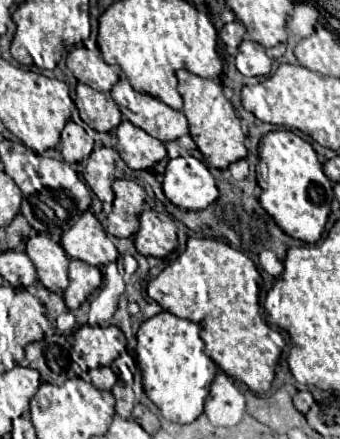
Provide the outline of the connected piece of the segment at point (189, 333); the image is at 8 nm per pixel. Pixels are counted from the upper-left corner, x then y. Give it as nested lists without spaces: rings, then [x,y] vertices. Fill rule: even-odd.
[[[168,311],[144,321],[138,329],[136,359],[148,399],[174,423],[192,423],[204,409],[204,399],[216,375],[216,363],[204,353],[200,325],[180,319]]]

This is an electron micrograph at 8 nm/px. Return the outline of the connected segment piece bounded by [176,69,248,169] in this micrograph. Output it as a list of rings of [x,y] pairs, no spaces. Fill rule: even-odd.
[[[186,69],[176,71],[178,77],[178,93],[184,99],[184,115],[190,125],[190,137],[194,139],[196,147],[200,149],[204,161],[210,167],[216,169],[228,169],[230,163],[246,157],[246,145],[244,145],[244,131],[240,125],[240,119],[236,117],[236,111],[232,103],[224,97],[222,85],[214,83],[212,79],[198,77]]]

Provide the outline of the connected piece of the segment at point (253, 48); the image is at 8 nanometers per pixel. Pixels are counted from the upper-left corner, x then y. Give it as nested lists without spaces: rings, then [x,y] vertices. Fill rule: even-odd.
[[[242,41],[236,55],[236,69],[246,77],[268,75],[272,69],[272,59],[266,55],[262,45],[254,41]]]

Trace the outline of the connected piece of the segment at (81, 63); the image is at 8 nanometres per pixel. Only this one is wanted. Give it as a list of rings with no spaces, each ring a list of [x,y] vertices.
[[[91,17],[91,34],[82,47],[73,47],[66,57],[66,67],[74,73],[74,77],[102,93],[110,93],[114,83],[120,79],[120,67],[108,65],[102,59],[97,46],[98,19]]]

